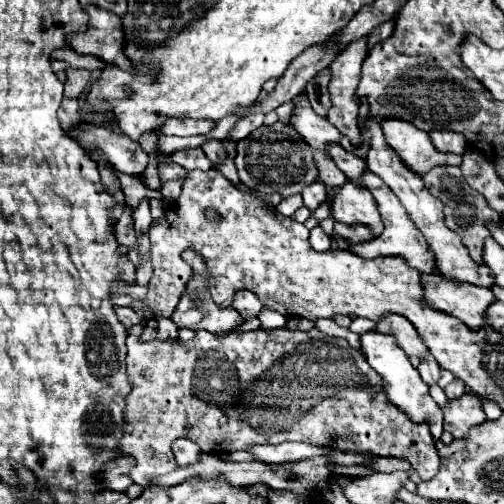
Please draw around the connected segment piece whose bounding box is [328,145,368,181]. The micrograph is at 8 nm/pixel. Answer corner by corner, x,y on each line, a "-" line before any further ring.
330,145
328,151
330,151
330,157
334,159
334,163
338,165
338,169
340,169
348,179
354,179
354,181
360,181
360,179
362,179
362,173
368,169
364,159
360,161
358,155
344,151
340,145

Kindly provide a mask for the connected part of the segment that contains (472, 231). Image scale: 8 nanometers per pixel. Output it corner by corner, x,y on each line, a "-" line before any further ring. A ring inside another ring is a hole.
434,167
432,171
422,175
424,185
428,187
428,191
438,197
444,203
444,213
446,213
446,225
460,235
462,243
468,247
470,255
474,257
476,263
482,263
482,247
484,247
484,239
490,235
488,227
484,225
486,219
498,221
498,213
494,209
488,207
486,199
478,193
478,191
468,191
468,183
462,177
462,171
458,167

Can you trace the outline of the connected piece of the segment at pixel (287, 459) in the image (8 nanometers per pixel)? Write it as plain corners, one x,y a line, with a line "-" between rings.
282,443
282,445
256,445
252,449
246,449
248,453
252,453
258,461
264,461
264,463
296,463
296,461
304,461
308,457
314,457
314,455
328,455
330,449
328,447
318,447
318,445
312,445
312,443

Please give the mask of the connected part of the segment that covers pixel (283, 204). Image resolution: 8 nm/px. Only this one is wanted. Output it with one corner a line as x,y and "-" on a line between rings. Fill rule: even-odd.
292,195
292,197
282,199
282,201
280,201
280,205
276,207
276,211
280,211
282,215
292,217
292,213
294,213
296,209
300,209
300,207
302,207
302,197
300,197
300,195

